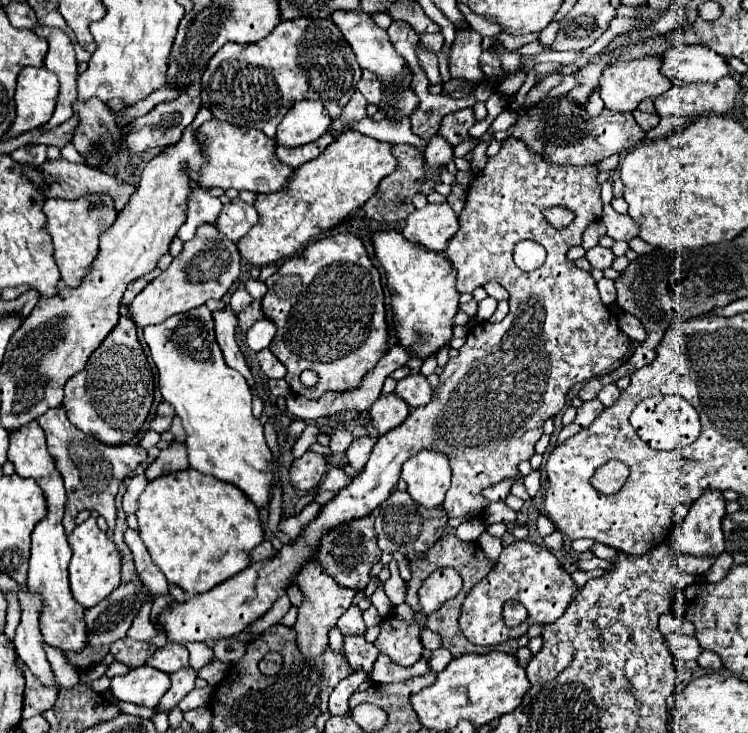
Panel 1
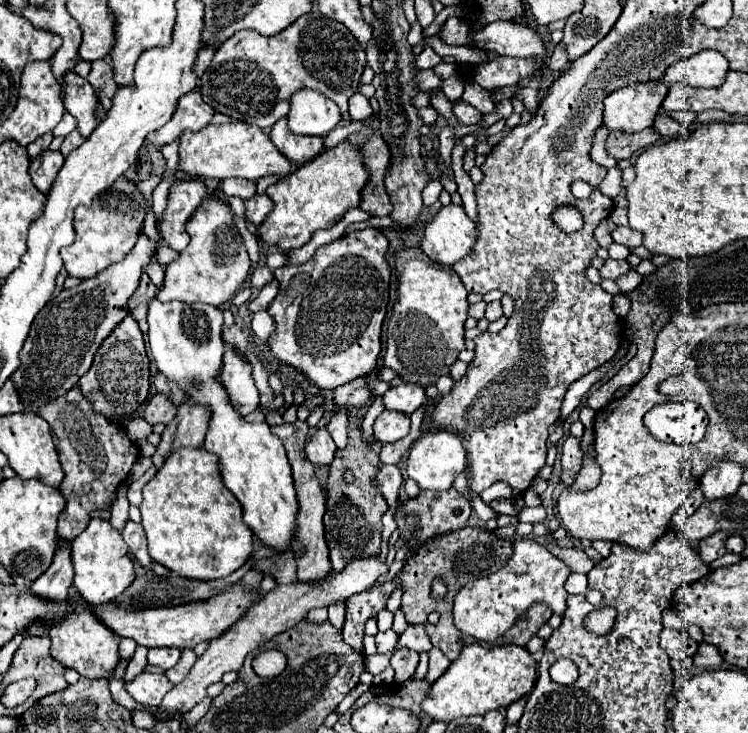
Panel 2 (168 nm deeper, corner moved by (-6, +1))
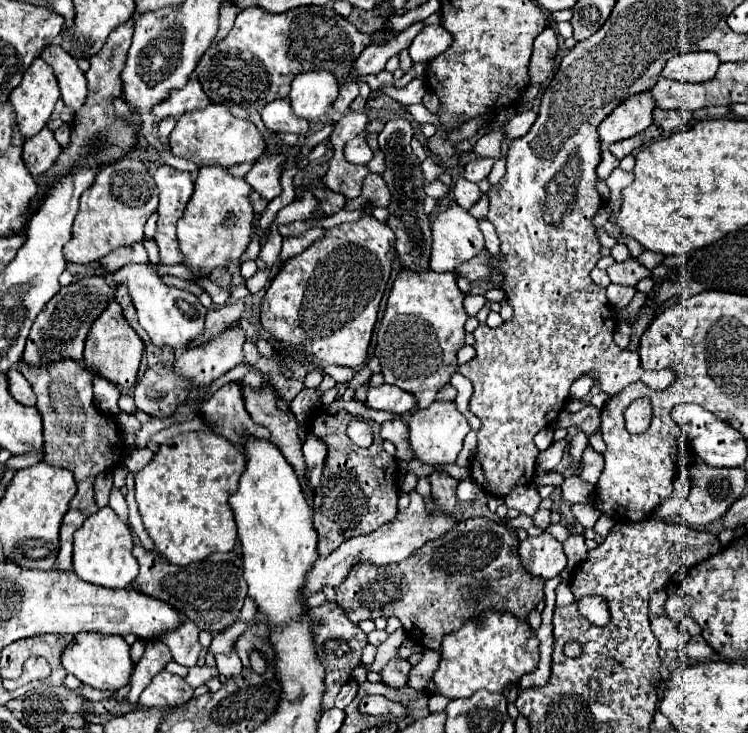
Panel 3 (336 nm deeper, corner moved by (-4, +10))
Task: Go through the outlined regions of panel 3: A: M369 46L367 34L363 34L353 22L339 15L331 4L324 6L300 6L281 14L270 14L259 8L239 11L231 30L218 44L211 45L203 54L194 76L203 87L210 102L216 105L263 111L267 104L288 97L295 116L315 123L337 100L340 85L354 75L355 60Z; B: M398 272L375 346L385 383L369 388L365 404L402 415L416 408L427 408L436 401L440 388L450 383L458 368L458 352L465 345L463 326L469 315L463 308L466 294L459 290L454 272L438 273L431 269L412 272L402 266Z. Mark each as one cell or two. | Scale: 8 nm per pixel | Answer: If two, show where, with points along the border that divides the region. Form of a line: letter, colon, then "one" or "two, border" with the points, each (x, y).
A: two, border (339, 85), (334, 76), (326, 70), (302, 71), (290, 82), (288, 96)
B: two, border (385, 383), (398, 385), (402, 389), (409, 391), (415, 397), (415, 405), (417, 407)

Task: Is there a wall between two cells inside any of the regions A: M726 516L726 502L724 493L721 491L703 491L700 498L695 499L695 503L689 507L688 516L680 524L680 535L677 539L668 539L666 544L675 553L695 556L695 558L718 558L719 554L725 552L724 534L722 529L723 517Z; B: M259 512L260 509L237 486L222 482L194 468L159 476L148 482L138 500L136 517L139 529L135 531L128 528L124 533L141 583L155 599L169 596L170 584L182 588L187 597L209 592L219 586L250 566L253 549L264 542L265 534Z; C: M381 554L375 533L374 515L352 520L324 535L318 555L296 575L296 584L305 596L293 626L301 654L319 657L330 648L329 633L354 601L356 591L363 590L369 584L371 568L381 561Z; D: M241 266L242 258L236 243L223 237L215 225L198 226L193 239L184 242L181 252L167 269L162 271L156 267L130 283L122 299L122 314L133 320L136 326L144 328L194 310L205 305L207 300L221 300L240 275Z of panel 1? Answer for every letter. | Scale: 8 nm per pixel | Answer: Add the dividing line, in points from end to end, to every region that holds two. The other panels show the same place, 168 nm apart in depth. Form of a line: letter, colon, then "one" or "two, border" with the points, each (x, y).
A: one
B: two, border (138, 531), (150, 559), (170, 583)
C: two, border (317, 557), (317, 562), (340, 585), (352, 588), (355, 591)
D: two, border (161, 270), (130, 302), (123, 306)

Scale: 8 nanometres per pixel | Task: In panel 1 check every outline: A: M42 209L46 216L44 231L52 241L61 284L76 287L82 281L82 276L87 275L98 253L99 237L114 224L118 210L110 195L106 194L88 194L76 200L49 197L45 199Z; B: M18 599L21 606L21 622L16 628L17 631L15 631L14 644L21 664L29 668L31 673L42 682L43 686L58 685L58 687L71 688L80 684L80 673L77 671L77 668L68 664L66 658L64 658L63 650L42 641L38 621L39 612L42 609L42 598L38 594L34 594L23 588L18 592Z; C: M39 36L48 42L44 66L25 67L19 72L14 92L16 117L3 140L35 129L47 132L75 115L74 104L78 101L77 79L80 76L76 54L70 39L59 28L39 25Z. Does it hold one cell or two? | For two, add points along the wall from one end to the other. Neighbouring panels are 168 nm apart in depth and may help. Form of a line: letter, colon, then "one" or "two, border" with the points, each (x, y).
A: one
B: two, border (42, 641), (41, 645), (53, 670), (56, 684)
C: two, border (44, 67), (55, 75), (58, 80), (59, 89), (52, 115), (40, 129)

